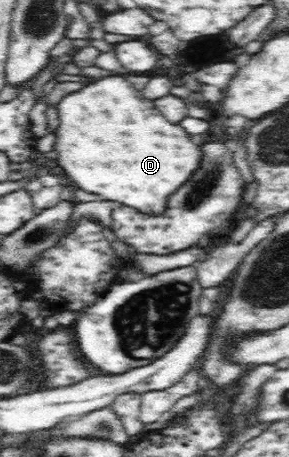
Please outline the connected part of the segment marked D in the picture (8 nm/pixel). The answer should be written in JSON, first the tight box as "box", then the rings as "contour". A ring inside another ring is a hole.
{"box":[54,75,201,215],"contour":[[[121,75],[103,77],[83,91],[64,96],[56,105],[56,110],[59,113],[54,144],[56,165],[69,175],[67,182],[75,189],[101,195],[103,201],[116,201],[145,215],[163,215],[171,195],[179,191],[179,187],[183,187],[183,183],[187,183],[201,167],[201,145],[197,145],[183,127],[171,125],[167,119],[163,119],[163,115],[155,111],[155,105],[143,99],[141,93],[135,91],[133,85]]]}

